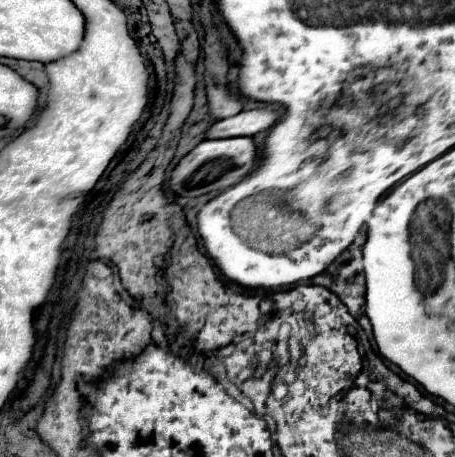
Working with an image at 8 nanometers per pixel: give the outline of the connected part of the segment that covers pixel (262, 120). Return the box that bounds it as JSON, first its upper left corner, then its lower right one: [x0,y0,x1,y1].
[205,110,277,138]

